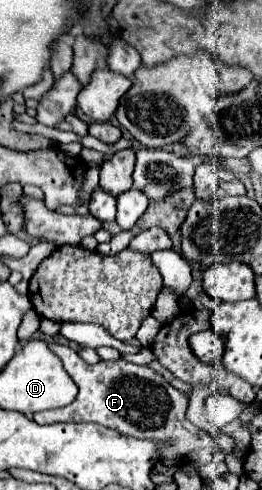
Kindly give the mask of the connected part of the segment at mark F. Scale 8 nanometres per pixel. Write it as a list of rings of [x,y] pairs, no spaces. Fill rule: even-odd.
[[[49,341],[47,345],[63,361],[63,367],[79,387],[79,393],[75,401],[67,407],[35,413],[33,419],[37,423],[45,425],[45,423],[67,423],[67,421],[73,423],[91,421],[137,439],[155,439],[155,441],[171,443],[171,447],[167,447],[169,457],[165,459],[185,459],[191,451],[209,447],[213,443],[207,431],[199,429],[187,419],[185,413],[187,413],[189,397],[183,391],[175,389],[171,383],[167,383],[165,377],[153,371],[151,367],[135,365],[123,359],[99,361],[95,365],[89,365],[77,355],[75,349],[67,345],[61,345],[57,341]]]

